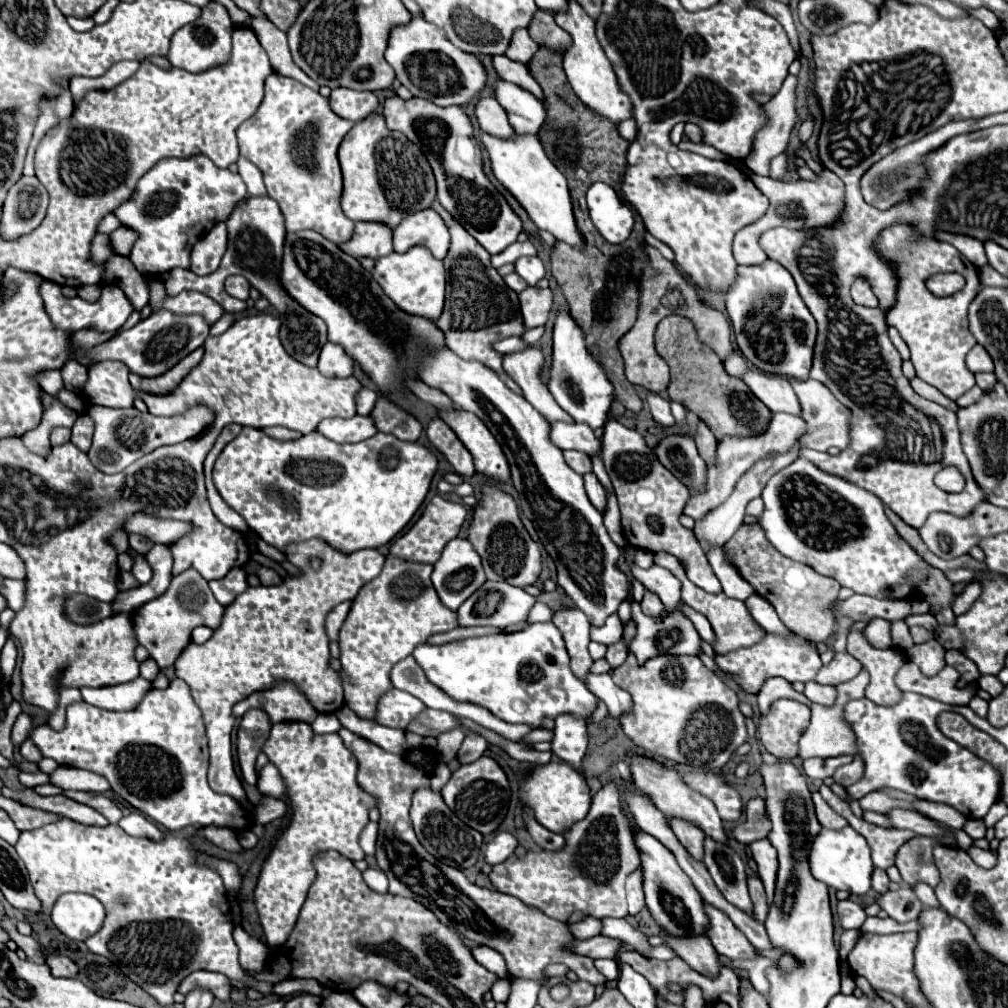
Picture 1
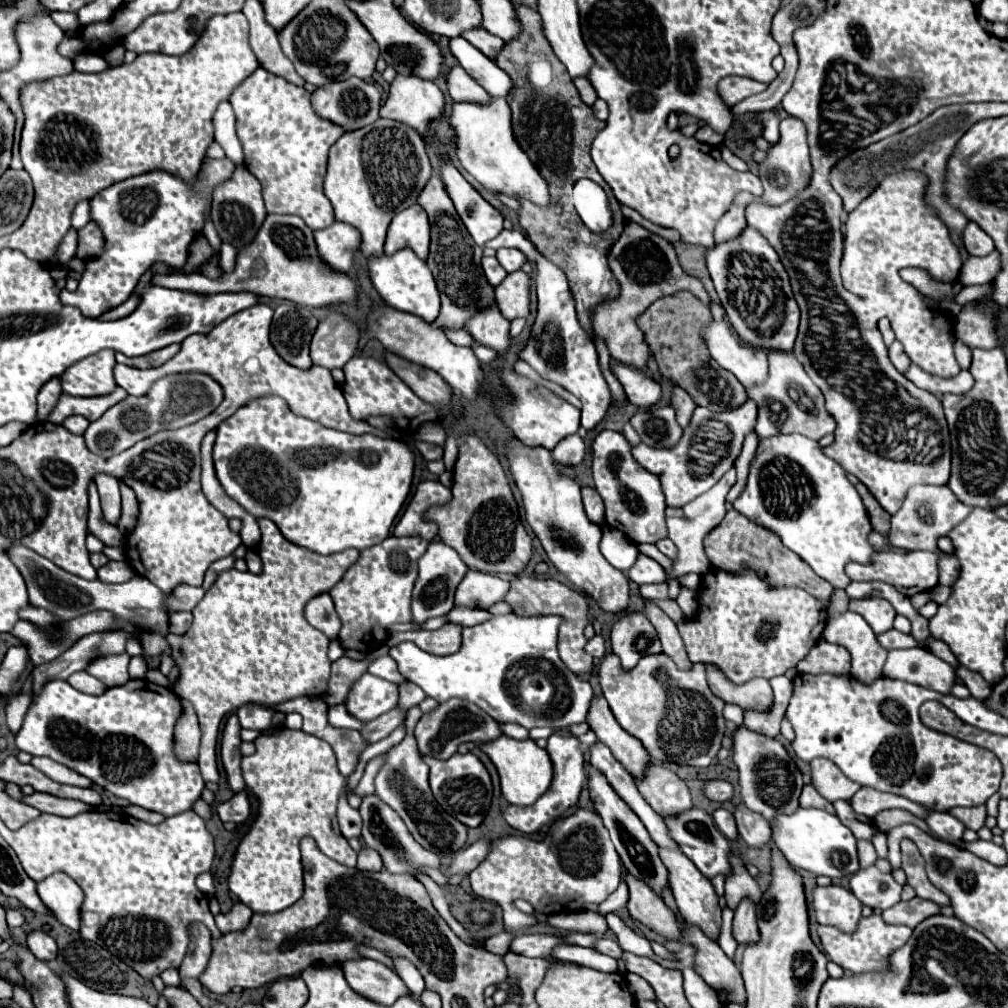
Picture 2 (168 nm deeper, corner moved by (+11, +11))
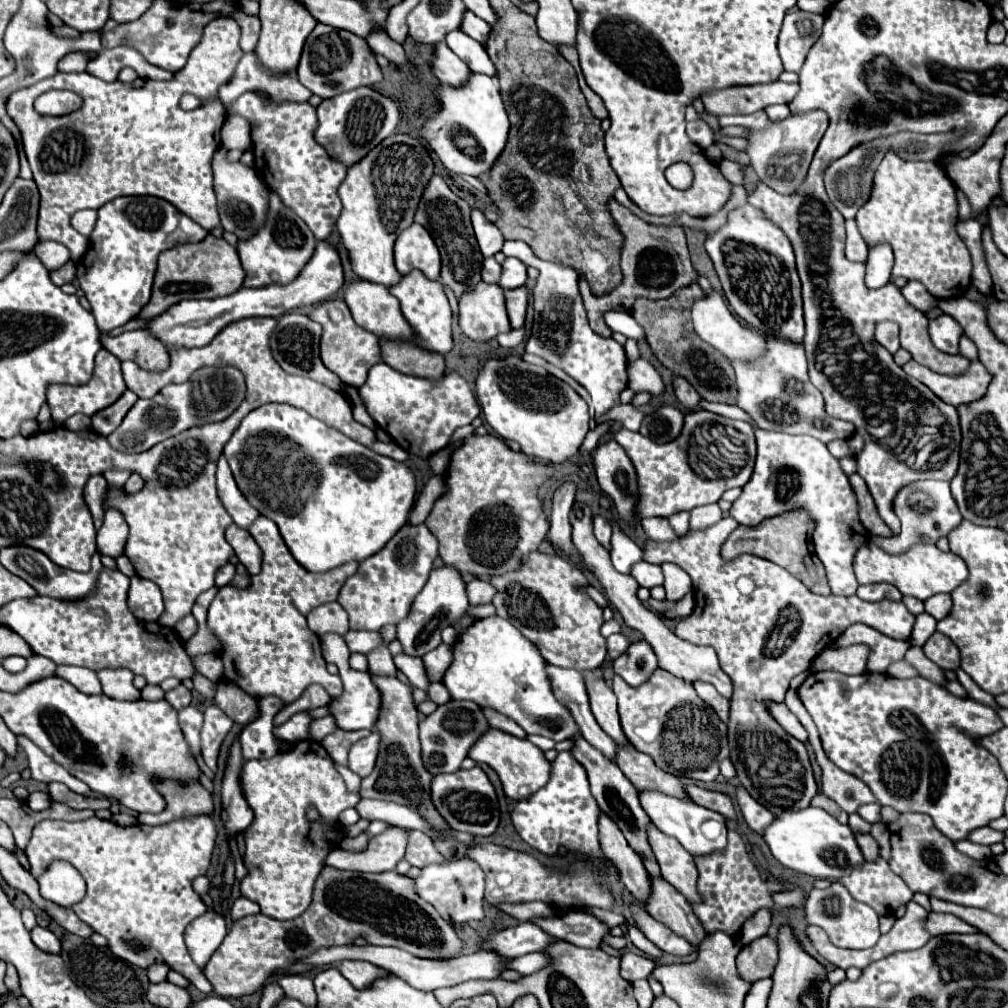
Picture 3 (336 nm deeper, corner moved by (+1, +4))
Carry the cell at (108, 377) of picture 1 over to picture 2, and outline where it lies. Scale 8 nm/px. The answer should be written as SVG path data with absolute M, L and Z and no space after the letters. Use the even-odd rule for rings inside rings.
M99 351L69 367L61 375L63 393L73 397L97 397L109 395L117 387L113 379L115 351Z

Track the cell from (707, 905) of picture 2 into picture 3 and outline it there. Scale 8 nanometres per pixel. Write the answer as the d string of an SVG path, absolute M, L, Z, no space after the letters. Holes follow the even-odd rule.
M649 826L647 836L663 878L673 888L677 888L689 902L701 902L701 896L697 894L699 874L693 856L675 838L665 836L655 826Z

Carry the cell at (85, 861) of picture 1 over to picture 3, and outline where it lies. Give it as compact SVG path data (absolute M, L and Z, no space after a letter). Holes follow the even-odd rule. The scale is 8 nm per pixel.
M97 816L83 822L43 820L33 828L33 836L25 848L25 854L31 864L31 874L35 878L43 874L47 870L47 862L53 860L65 860L81 872L87 882L87 896L75 906L75 912L95 932L107 938L109 950L117 958L127 960L145 970L153 964L167 964L175 972L183 974L197 990L213 990L209 980L189 958L187 946L183 942L183 932L189 922L207 912L207 906L193 890L193 878L207 874L211 866L215 838L217 826L209 816L173 820L163 826L119 826L111 820L99 820Z

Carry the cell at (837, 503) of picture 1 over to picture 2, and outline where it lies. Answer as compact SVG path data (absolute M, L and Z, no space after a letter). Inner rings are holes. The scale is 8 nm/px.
M799 433L773 435L759 441L745 489L733 501L733 507L747 519L779 533L783 543L835 589L849 585L845 575L849 561L869 563L871 555L877 553L867 543L867 535L873 529L869 515L843 467L823 455L817 441Z

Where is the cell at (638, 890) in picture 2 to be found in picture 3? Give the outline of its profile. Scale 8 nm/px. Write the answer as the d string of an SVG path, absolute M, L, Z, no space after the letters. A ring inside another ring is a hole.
M605 814L599 818L599 842L603 854L617 866L627 890L639 902L647 902L651 894L651 876L645 870L643 860L629 848L621 830Z

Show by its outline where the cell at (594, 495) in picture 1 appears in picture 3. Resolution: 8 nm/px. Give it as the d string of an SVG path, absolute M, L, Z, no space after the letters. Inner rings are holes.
M597 514L593 518L593 528L595 528L595 538L609 550L609 540L611 540L611 522L603 516L603 514Z

